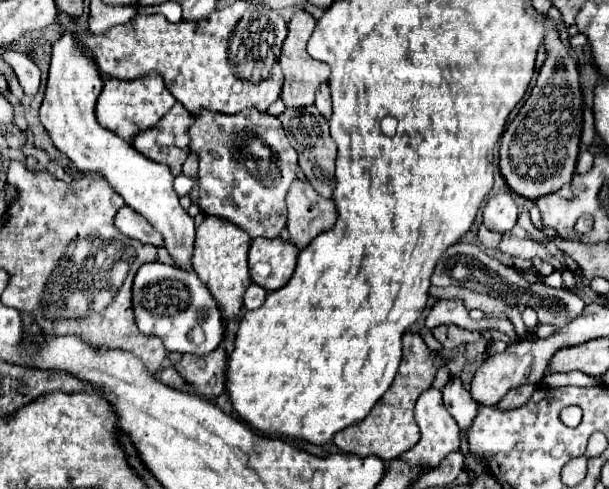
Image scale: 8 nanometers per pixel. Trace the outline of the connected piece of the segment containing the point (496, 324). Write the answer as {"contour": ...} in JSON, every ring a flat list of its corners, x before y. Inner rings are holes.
{"contour":[[444,299,444,301,438,301,430,315,426,317,426,327,428,329,434,329,436,325,458,325,458,327,464,327,464,329,470,329,470,331,484,331,501,330,504,333,508,333,508,337,512,341,514,339,514,329,512,329,512,323,508,319,495,319,486,316,481,321,475,321,468,317,468,309,464,307,464,301,462,299]]}

